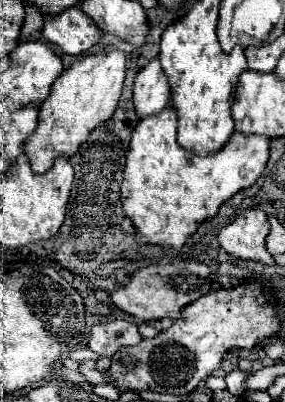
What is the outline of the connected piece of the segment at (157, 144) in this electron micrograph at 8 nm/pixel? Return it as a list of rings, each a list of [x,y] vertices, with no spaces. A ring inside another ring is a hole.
[[[173,107],[163,109],[159,115],[141,119],[133,131],[131,145],[127,151],[127,163],[123,169],[123,183],[121,183],[121,205],[125,217],[135,227],[135,237],[139,245],[159,245],[167,249],[179,251],[185,241],[197,231],[197,227],[205,221],[217,215],[219,207],[237,195],[241,189],[251,187],[259,175],[265,169],[265,163],[269,159],[269,139],[261,135],[243,135],[239,131],[233,133],[229,143],[223,151],[209,155],[209,157],[197,157],[187,155],[187,151],[177,143],[177,113]]]

